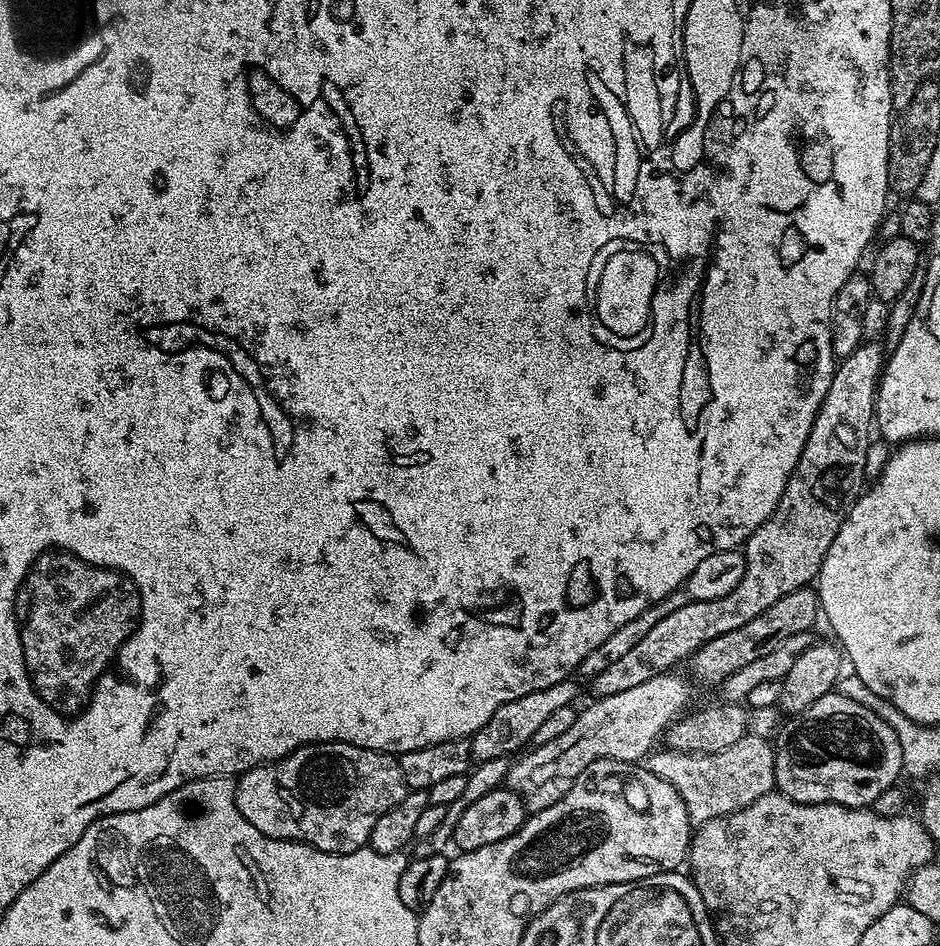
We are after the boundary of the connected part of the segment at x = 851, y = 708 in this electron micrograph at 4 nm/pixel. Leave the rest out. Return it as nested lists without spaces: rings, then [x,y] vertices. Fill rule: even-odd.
[[[838,690],[827,692],[814,706],[805,712],[795,713],[794,718],[783,721],[774,740],[776,761],[775,791],[799,804],[841,804],[847,808],[867,808],[882,794],[882,790],[893,787],[904,772],[902,746],[898,746],[898,734],[878,718],[866,706],[858,706]]]

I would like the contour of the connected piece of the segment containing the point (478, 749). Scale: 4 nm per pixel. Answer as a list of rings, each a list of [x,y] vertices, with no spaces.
[[[569,678],[560,683],[555,683],[552,687],[544,690],[531,691],[530,694],[522,695],[512,702],[504,703],[491,715],[490,721],[469,739],[471,754],[475,763],[489,761],[495,758],[511,757],[514,752],[519,753],[525,749],[532,741],[535,731],[554,714],[555,710],[560,710],[563,706],[576,702],[578,696],[578,686],[575,679]]]

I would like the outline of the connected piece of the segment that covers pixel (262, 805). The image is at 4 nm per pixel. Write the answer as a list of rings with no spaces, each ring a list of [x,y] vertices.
[[[331,740],[328,744],[304,744],[282,760],[241,772],[236,780],[236,805],[250,826],[275,840],[299,840],[311,848],[336,852],[340,856],[365,847],[375,822],[402,802],[405,793],[400,762],[395,755],[366,750],[341,740]]]

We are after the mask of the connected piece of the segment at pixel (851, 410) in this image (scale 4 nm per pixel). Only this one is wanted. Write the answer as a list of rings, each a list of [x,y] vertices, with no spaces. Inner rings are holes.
[[[865,341],[863,344],[860,344],[858,350],[854,350],[853,354],[843,357],[837,363],[835,373],[831,378],[830,388],[826,392],[826,398],[823,399],[823,404],[815,416],[814,426],[811,427],[810,434],[806,438],[806,446],[798,458],[796,468],[786,482],[786,490],[782,494],[774,514],[770,514],[770,518],[766,518],[766,522],[762,522],[762,526],[758,526],[758,530],[754,530],[752,537],[745,540],[742,545],[744,561],[746,562],[746,574],[742,574],[742,582],[738,582],[738,586],[734,586],[734,590],[730,590],[730,594],[726,594],[726,598],[714,598],[713,600],[689,599],[687,604],[678,606],[678,610],[670,610],[670,614],[666,614],[666,618],[662,618],[662,622],[656,623],[646,633],[646,638],[642,638],[642,642],[637,642],[624,657],[614,658],[614,662],[610,662],[610,666],[606,666],[606,670],[602,670],[598,675],[591,677],[590,684],[592,684],[593,692],[591,695],[593,697],[599,698],[609,696],[610,694],[622,694],[622,690],[630,690],[634,686],[642,686],[642,682],[650,682],[650,678],[661,676],[663,672],[673,671],[677,667],[675,664],[680,664],[683,660],[685,663],[699,648],[706,646],[706,642],[714,642],[714,638],[722,638],[722,634],[730,634],[730,630],[738,630],[738,626],[746,626],[746,622],[751,622],[753,618],[758,618],[758,614],[762,614],[762,610],[770,610],[770,606],[774,606],[774,602],[778,602],[778,598],[786,598],[786,594],[790,594],[794,590],[809,587],[819,577],[820,567],[826,558],[826,550],[830,550],[830,542],[834,542],[834,538],[838,538],[838,530],[842,526],[842,522],[848,517],[848,512],[854,506],[854,502],[866,488],[866,483],[864,484],[864,467],[868,464],[868,434],[874,426],[876,388],[885,363],[886,350],[879,341]]]

